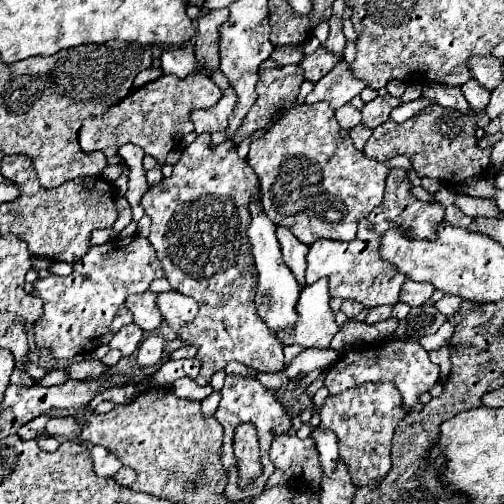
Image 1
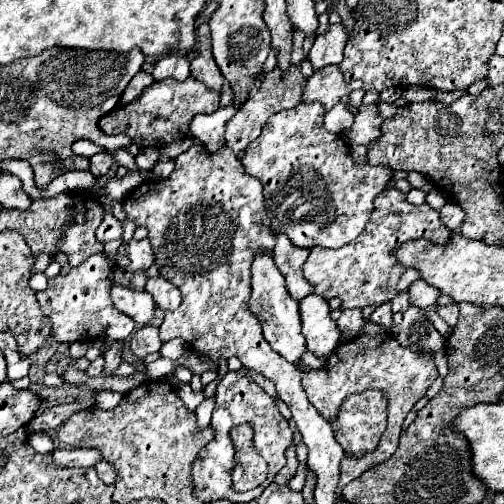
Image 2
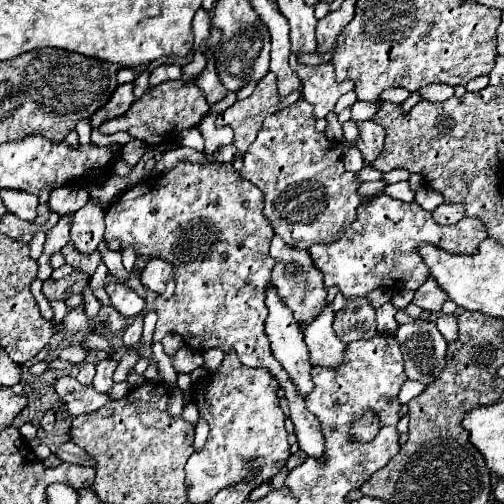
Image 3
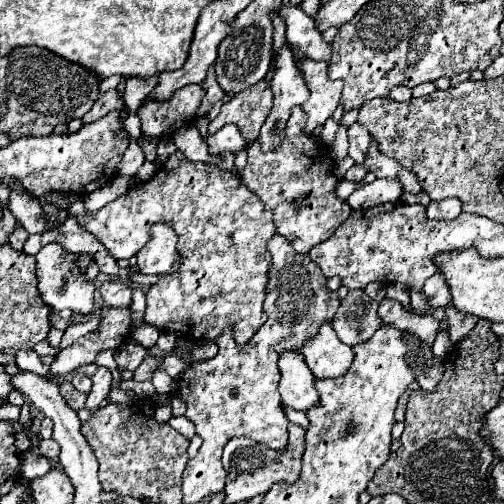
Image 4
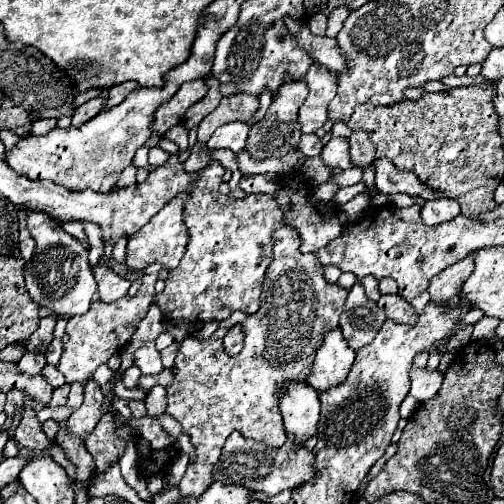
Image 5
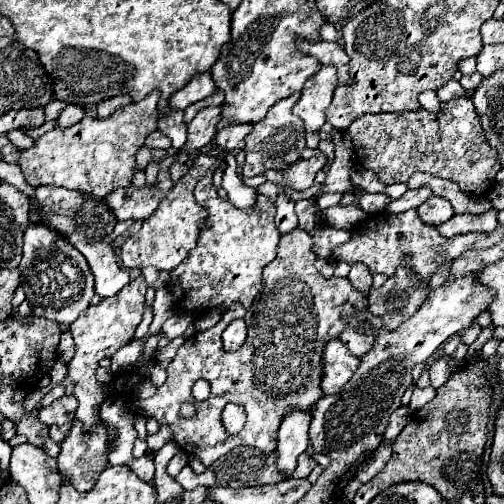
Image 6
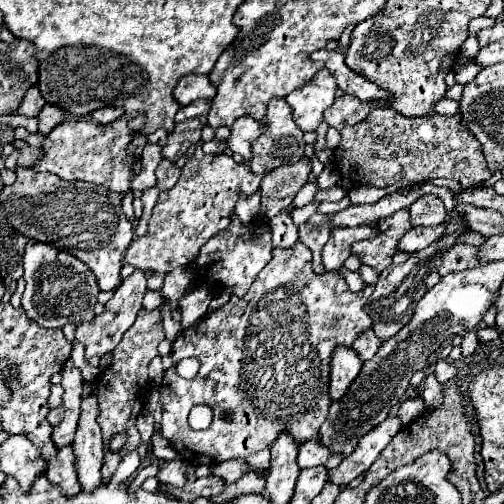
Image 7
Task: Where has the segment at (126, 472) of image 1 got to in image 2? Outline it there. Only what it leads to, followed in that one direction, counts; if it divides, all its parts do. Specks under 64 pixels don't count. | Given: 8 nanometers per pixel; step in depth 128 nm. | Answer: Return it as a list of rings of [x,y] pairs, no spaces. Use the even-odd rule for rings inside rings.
[[[102,460],[102,462],[98,462],[94,468],[96,468],[98,476],[100,476],[100,478],[102,478],[106,484],[112,484],[112,482],[116,482],[116,472],[114,472],[114,466],[112,466],[110,462]]]

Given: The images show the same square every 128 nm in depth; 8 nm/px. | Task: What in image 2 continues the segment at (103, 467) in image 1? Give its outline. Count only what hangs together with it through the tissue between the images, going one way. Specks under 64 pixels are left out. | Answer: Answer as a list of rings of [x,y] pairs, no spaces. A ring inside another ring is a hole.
[[[66,448],[66,450],[54,450],[52,456],[56,458],[58,464],[64,466],[94,466],[102,462],[102,454],[96,448]]]

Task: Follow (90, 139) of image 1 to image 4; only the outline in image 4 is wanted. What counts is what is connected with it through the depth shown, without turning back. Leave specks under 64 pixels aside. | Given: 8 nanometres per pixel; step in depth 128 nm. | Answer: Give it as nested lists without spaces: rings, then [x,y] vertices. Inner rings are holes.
[[[186,86],[176,90],[168,100],[148,100],[138,108],[138,118],[142,120],[142,134],[152,138],[172,136],[178,128],[192,122],[200,108],[204,90],[202,86]]]

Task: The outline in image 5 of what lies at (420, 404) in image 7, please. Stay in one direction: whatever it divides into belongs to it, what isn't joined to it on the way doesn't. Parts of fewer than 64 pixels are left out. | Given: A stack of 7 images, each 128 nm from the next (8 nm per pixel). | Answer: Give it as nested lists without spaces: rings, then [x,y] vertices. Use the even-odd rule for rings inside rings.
[[[412,368],[410,370],[410,378],[412,378],[412,388],[410,394],[418,400],[430,400],[432,396],[436,396],[436,392],[440,390],[442,384],[442,372],[440,370],[428,370],[428,368]]]

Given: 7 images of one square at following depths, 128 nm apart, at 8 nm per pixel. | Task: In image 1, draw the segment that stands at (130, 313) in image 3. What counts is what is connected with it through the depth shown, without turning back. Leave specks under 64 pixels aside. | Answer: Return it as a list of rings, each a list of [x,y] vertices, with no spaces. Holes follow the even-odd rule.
[[[144,292],[144,294],[132,294],[126,300],[126,308],[132,312],[134,322],[144,330],[144,332],[154,332],[162,322],[162,314],[156,306],[156,292]]]

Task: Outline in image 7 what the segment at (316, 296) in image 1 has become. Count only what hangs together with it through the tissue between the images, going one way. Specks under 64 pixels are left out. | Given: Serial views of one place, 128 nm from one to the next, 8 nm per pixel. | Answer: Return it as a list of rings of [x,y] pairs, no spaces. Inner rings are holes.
[[[338,346],[332,352],[330,360],[330,400],[338,400],[344,396],[352,380],[358,376],[362,368],[362,360],[348,346]]]

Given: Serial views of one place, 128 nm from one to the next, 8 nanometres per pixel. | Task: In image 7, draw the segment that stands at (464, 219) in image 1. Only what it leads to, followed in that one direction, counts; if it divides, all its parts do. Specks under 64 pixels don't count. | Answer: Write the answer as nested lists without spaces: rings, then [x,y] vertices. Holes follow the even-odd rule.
[[[428,194],[410,206],[410,216],[414,226],[438,226],[448,218],[448,212],[438,196]]]

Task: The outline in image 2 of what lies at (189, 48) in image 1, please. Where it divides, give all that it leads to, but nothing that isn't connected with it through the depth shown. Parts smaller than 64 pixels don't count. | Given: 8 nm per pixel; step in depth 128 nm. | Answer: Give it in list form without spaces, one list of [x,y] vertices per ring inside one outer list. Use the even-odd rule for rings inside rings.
[[[168,54],[162,56],[152,72],[154,80],[166,80],[166,78],[178,78],[186,80],[190,76],[190,60],[186,54]]]

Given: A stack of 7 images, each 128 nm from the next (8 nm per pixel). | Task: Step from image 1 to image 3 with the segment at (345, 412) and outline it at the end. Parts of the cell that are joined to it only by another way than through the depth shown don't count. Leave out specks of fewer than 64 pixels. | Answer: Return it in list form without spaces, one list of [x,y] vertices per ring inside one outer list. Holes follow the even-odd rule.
[[[364,412],[350,428],[350,438],[354,442],[372,442],[380,432],[380,418],[374,412]]]

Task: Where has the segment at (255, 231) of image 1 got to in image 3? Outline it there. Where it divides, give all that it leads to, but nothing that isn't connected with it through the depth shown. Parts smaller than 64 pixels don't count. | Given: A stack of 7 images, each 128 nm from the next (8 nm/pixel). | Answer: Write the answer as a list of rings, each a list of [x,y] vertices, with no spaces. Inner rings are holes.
[[[270,284],[266,288],[266,300],[264,300],[266,308],[268,308],[268,318],[266,318],[266,336],[270,340],[270,346],[272,346],[272,354],[274,358],[284,366],[284,370],[288,370],[292,382],[298,386],[300,394],[306,396],[308,392],[312,392],[314,384],[310,380],[310,370],[312,370],[312,364],[308,360],[308,348],[306,348],[306,342],[304,342],[304,334],[300,330],[300,326],[296,324],[294,316],[292,316],[292,310],[288,310],[288,306],[284,304],[284,300],[278,296],[276,288]]]

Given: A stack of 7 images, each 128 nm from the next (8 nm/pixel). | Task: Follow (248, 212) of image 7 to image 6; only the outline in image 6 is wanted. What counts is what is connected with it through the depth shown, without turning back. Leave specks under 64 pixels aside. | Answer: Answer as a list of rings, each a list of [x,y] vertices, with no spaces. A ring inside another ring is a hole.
[[[228,154],[225,157],[227,168],[223,175],[222,188],[228,192],[228,200],[236,206],[236,208],[250,208],[256,202],[254,196],[254,188],[244,186],[244,182],[238,178],[236,174],[238,164],[236,164],[236,156]]]

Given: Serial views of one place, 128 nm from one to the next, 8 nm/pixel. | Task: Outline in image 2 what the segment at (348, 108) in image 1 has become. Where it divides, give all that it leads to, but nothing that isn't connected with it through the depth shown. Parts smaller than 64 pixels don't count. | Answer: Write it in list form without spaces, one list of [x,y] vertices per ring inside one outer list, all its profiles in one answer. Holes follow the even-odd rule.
[[[338,102],[332,110],[326,112],[324,116],[324,126],[328,132],[348,132],[350,126],[354,124],[354,114],[348,112],[348,108],[344,106],[344,102]]]

